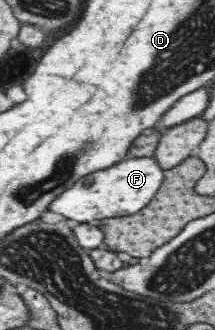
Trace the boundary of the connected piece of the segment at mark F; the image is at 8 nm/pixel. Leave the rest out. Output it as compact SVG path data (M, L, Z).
M133 157L121 163L115 163L109 169L93 171L93 175L85 175L69 189L65 189L49 203L49 211L59 214L74 222L89 223L91 219L107 219L107 217L123 217L143 209L157 193L163 181L163 170L153 157Z

